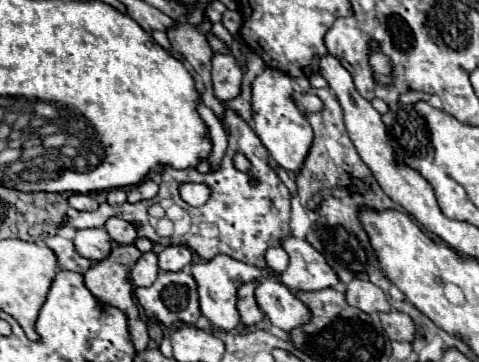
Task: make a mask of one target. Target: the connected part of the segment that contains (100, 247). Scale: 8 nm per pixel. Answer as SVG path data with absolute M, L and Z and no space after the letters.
M85 228L75 236L75 248L89 260L103 260L111 252L111 238L105 228Z

